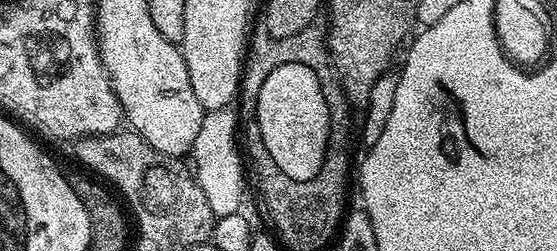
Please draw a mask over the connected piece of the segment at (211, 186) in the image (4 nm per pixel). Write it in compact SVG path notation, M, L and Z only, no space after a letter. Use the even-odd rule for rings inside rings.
M235 107L205 111L202 130L198 130L198 138L194 138L190 160L196 163L194 175L202 186L202 194L206 194L206 202L210 202L213 216L234 214L244 208L242 206L244 196L246 200L246 169L242 148L238 143L238 112Z

